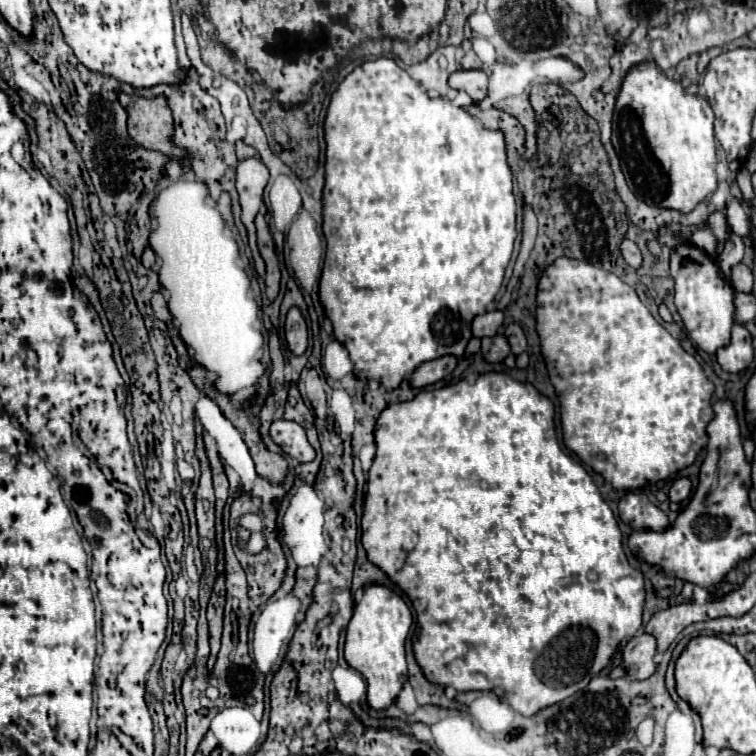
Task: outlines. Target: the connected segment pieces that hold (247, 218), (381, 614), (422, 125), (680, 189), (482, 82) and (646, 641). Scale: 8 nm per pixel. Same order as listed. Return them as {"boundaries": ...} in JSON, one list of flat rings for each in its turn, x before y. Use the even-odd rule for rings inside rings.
{"boundaries":[[[245,158,237,164,237,192,239,192,239,200,241,200,241,208,243,208,241,220,249,234,249,244,253,250,251,254,253,254,256,273,261,278,266,274,266,266,257,250,253,220,255,220,259,208,263,206,263,190,265,190,267,180,269,180,269,170,259,158]],[[369,584,355,604,353,618,347,626,345,660,351,668,361,672,367,680,367,702,375,710,387,708,395,702,403,682,407,680,405,642,413,624,413,616,405,600,383,584]],[[377,58,357,66,333,92,325,118,327,164,325,164,325,190,323,190,323,230,327,238,327,254,319,282,319,298,327,316,333,322,333,336,347,350,355,364,355,374,365,380,377,380,387,390,397,388,409,378,423,362,435,360,445,354,463,356,471,338,471,322,477,314,487,310,487,304,499,292,505,268,511,260,515,230,515,196,513,174,507,164,505,136,501,130,489,130,477,122,467,110,453,106,443,98,429,98,429,94,415,82,393,58]],[[641,62,637,66,633,66,621,84,621,90,617,94,617,102,615,102,615,112,613,112,613,136,611,136,613,148,619,154,619,162,621,162,621,170,625,174,625,180,629,184,629,188,633,190,633,194,637,194,637,198,641,198,643,202,647,202,649,206,657,206,657,208,675,208,679,212,691,212,699,202,703,202,709,194,713,194,713,190,717,188,717,176,715,176,715,136,713,136,713,110,709,106,709,102,701,96,689,94,685,84,681,80,673,80,669,78,663,70,659,70,659,66,655,62]],[[455,70,449,76,449,86,465,90,475,102,481,102,487,96,487,74,483,70]],[[639,634,627,642,623,648,623,666,627,670,627,676,633,680,645,680,655,674,655,652,657,652,657,640,651,634]]]}

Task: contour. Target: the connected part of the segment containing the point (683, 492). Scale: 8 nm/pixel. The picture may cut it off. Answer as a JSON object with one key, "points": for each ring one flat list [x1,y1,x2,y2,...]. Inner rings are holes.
{"points":[[677,478,675,482,673,482,673,486,671,486,671,492,669,492,669,498,673,500,673,502,683,502,683,500,687,500,689,496,691,496,691,480,689,478]]}

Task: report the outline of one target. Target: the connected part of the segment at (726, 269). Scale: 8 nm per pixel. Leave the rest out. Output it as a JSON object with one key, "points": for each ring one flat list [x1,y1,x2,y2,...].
{"points":[[731,232,731,236,729,236,729,240,727,240,727,244,725,244,723,254,717,256,719,270,721,270,721,274,723,274,725,278,729,278,731,268,743,260,743,254,745,254,745,242,743,242,743,238]]}

